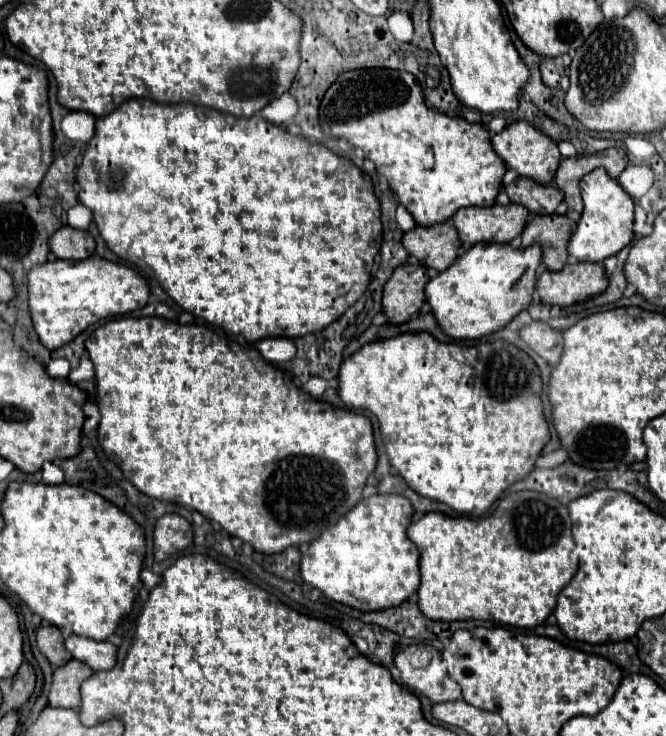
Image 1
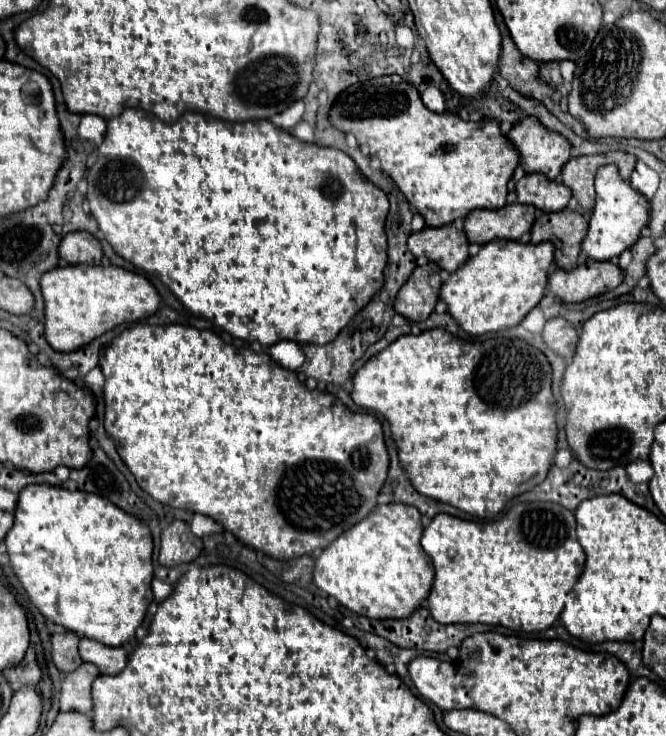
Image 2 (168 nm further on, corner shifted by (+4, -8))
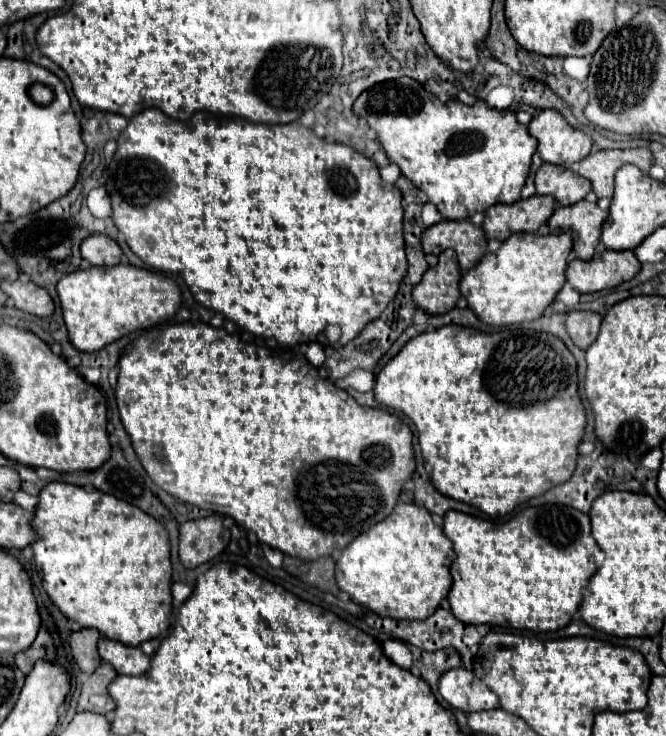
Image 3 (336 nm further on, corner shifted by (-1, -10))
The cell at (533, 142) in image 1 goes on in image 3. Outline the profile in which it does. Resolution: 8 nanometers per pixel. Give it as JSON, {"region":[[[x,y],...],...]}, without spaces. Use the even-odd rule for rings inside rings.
{"region":[[[542,110],[528,124],[528,132],[538,140],[538,152],[544,162],[570,168],[590,154],[592,140],[572,128],[556,110]]]}

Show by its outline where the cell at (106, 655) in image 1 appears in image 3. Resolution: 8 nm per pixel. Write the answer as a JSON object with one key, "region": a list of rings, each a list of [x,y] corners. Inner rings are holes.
{"region":[[[100,638],[98,654],[102,662],[112,664],[118,674],[142,674],[150,664],[150,658],[140,648],[130,648],[108,638]]]}

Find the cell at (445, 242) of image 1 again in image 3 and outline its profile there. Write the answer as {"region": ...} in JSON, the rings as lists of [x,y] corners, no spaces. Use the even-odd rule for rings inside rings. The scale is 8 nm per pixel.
{"region":[[[442,220],[430,228],[426,228],[420,236],[422,248],[426,254],[442,254],[452,248],[458,256],[458,264],[462,272],[470,270],[486,252],[486,236],[480,226],[474,226],[470,220],[448,222]]]}

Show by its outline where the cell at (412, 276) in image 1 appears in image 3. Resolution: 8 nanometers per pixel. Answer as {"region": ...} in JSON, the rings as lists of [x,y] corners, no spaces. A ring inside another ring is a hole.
{"region":[[[446,250],[438,256],[438,264],[428,268],[420,284],[416,284],[412,290],[412,300],[428,314],[444,314],[452,310],[460,298],[458,280],[460,266],[456,264],[456,254]]]}

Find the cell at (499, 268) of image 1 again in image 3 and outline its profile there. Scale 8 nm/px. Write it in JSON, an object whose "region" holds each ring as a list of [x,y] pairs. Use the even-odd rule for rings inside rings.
{"region":[[[568,232],[556,236],[512,234],[496,252],[484,254],[474,268],[462,274],[460,294],[466,298],[468,308],[488,326],[510,326],[540,318],[566,282],[564,270],[572,250],[570,238]]]}

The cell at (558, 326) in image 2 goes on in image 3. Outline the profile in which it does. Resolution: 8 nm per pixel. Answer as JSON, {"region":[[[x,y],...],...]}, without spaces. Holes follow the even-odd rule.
{"region":[[[572,310],[572,312],[568,312],[564,324],[566,324],[566,332],[572,338],[572,342],[580,350],[586,350],[598,338],[600,322],[602,322],[602,318],[594,312]]]}

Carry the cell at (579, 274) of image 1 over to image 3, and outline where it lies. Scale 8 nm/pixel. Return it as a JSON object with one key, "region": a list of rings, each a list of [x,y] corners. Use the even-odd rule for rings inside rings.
{"region":[[[598,248],[592,260],[572,260],[566,268],[566,282],[580,294],[594,294],[616,288],[640,272],[634,252],[608,252]]]}

